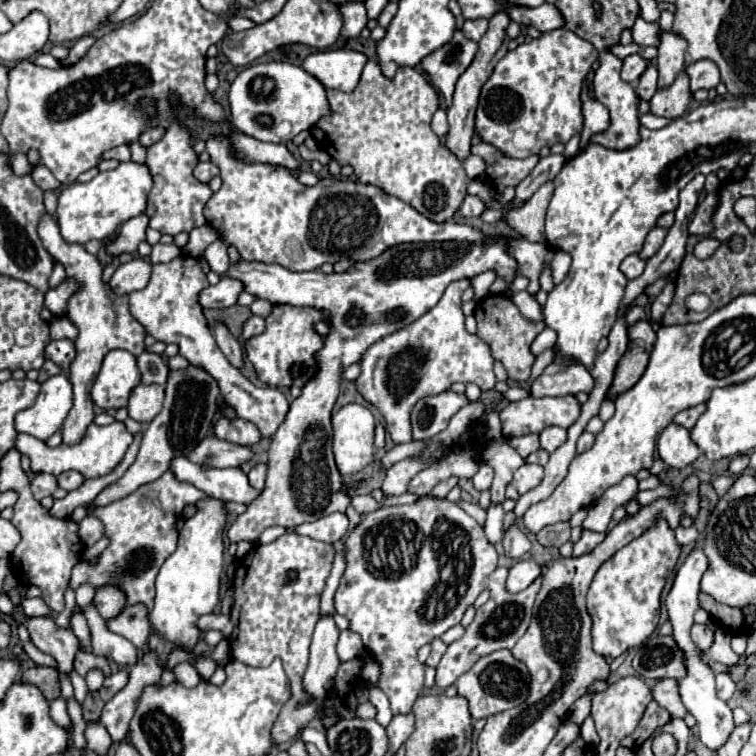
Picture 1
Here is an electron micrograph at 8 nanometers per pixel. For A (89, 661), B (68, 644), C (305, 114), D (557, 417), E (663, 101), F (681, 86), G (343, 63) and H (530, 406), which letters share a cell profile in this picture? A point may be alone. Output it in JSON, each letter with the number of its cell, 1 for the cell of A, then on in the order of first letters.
{"A":1,"B":2,"C":3,"D":4,"E":5,"F":5,"G":6,"H":4}

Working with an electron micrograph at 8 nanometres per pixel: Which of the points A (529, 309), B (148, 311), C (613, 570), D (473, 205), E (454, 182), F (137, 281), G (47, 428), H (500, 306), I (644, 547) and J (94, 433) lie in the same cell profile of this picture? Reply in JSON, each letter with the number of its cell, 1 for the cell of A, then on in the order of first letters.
{"A":1,"B":2,"C":3,"D":4,"E":5,"F":6,"G":7,"H":8,"I":3,"J":9}

